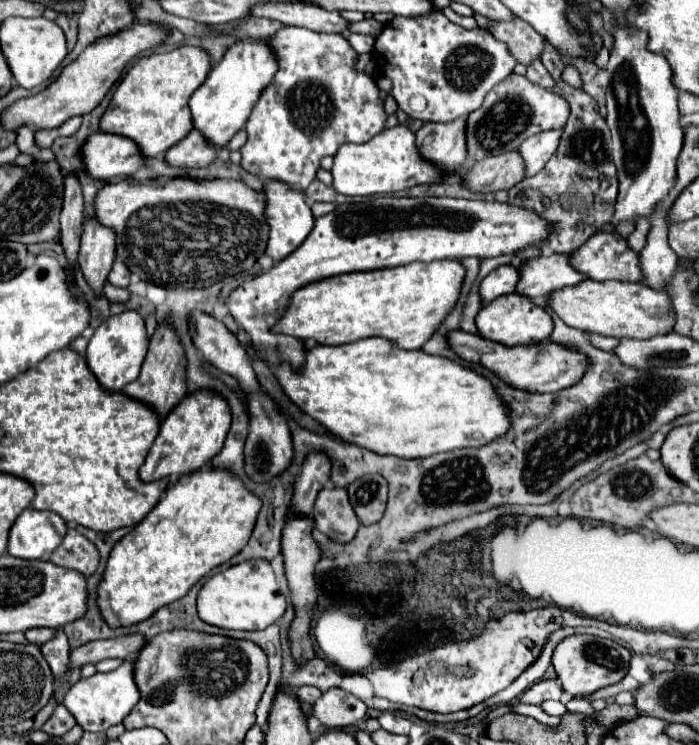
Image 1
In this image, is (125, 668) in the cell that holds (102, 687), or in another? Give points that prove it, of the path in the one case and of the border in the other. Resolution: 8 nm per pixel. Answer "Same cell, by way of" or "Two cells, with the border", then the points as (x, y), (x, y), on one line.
Same cell, by way of (114, 679)

